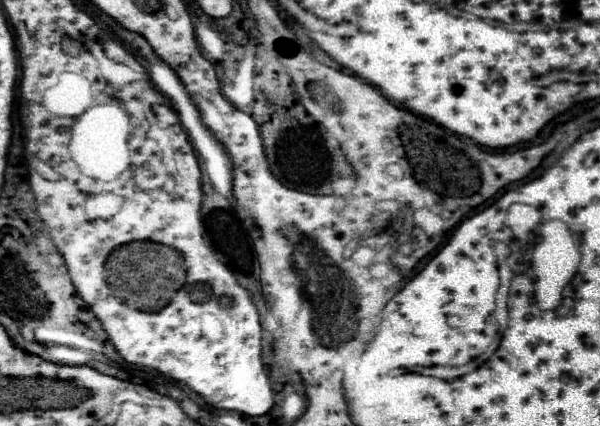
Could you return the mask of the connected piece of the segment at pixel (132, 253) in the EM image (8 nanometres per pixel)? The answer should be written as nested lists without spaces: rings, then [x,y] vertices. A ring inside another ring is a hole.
[[[130,242],[118,246],[110,252],[106,260],[110,270],[108,284],[116,298],[136,310],[158,312],[174,300],[174,294],[186,284],[186,266],[184,256],[170,246],[158,242]]]

